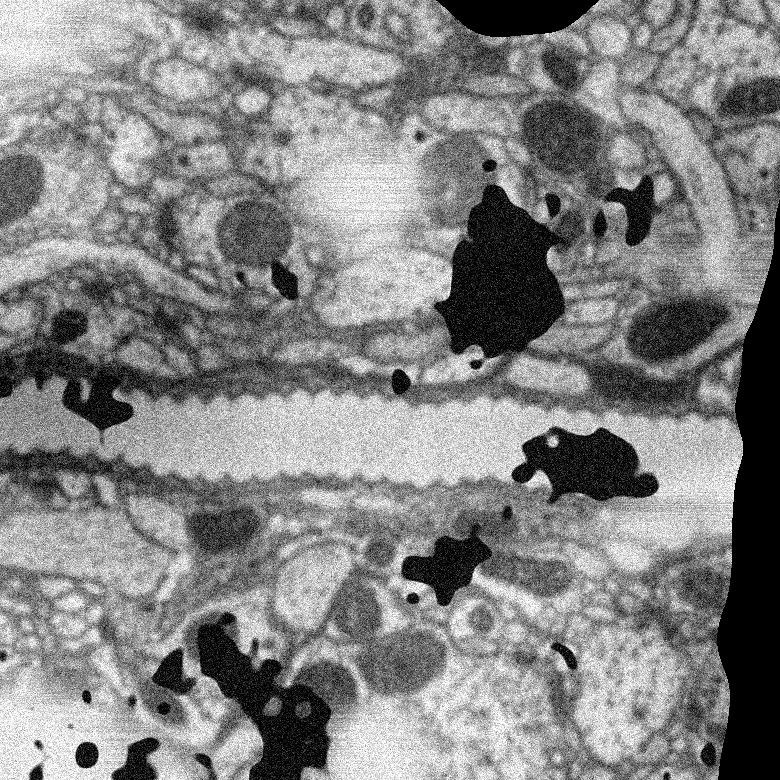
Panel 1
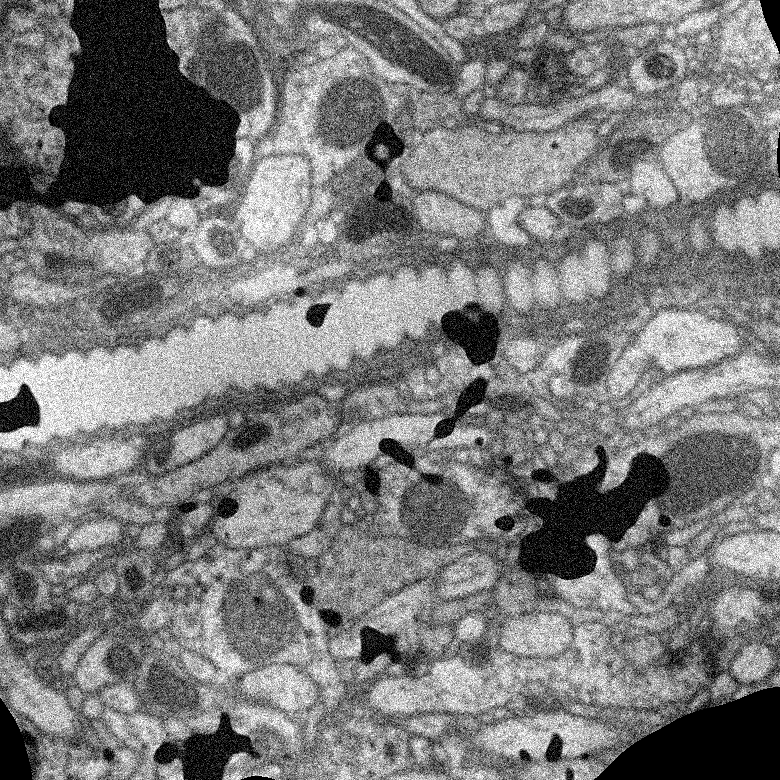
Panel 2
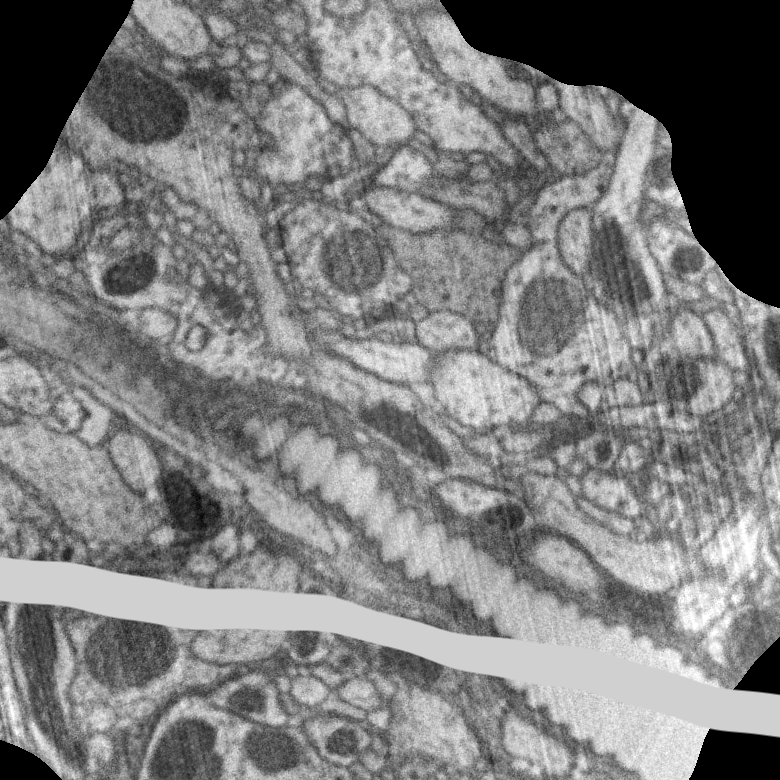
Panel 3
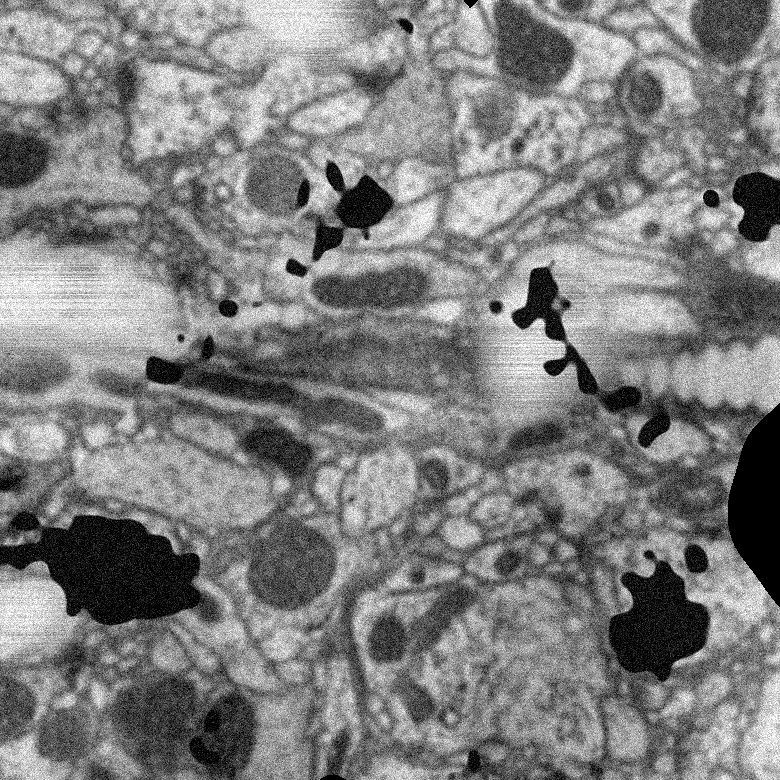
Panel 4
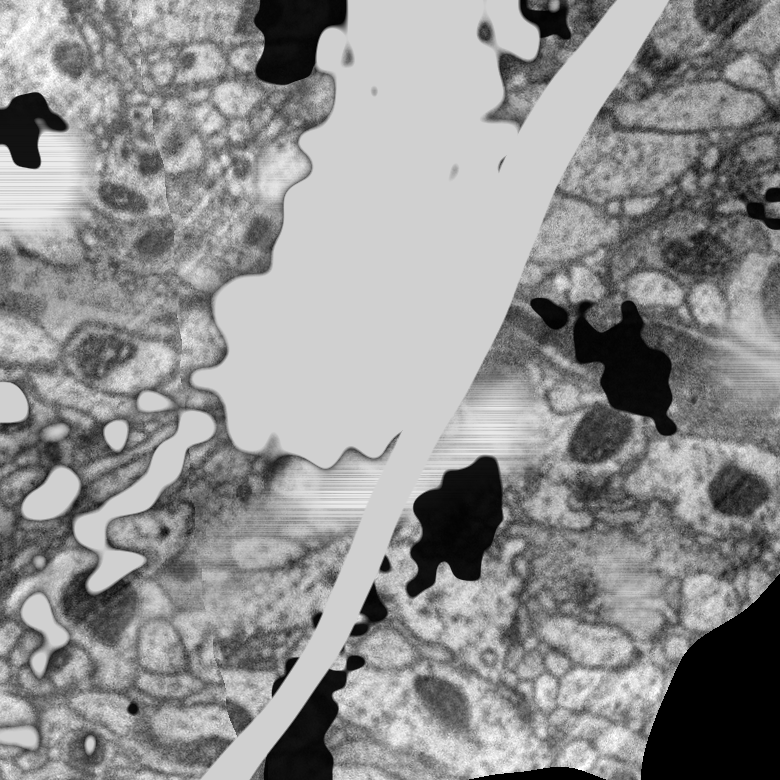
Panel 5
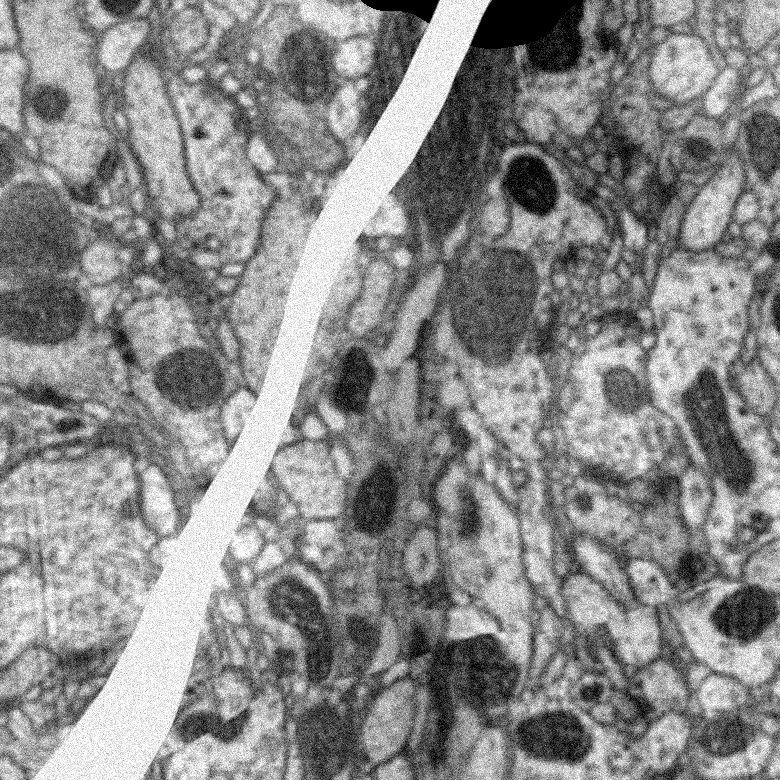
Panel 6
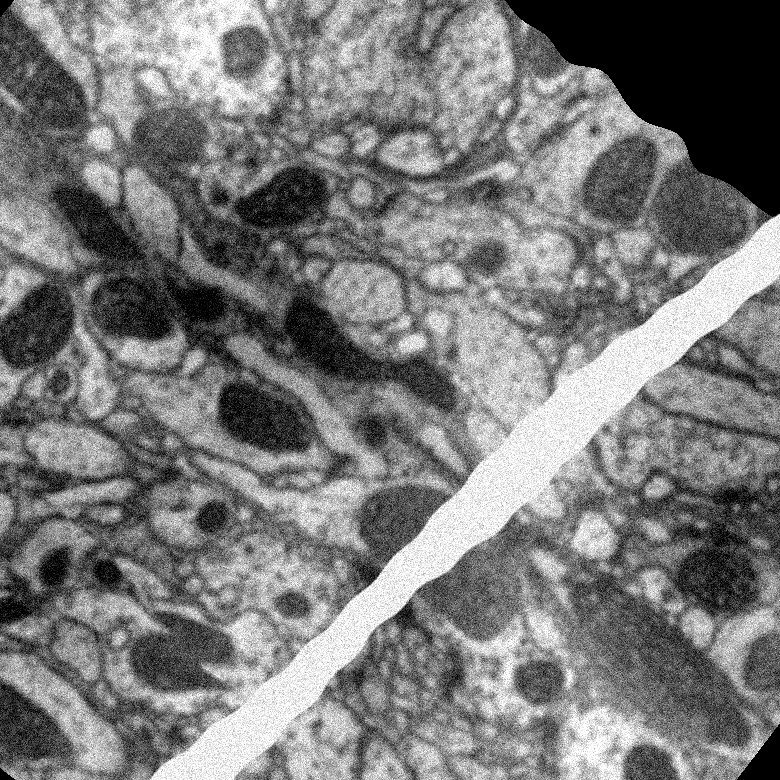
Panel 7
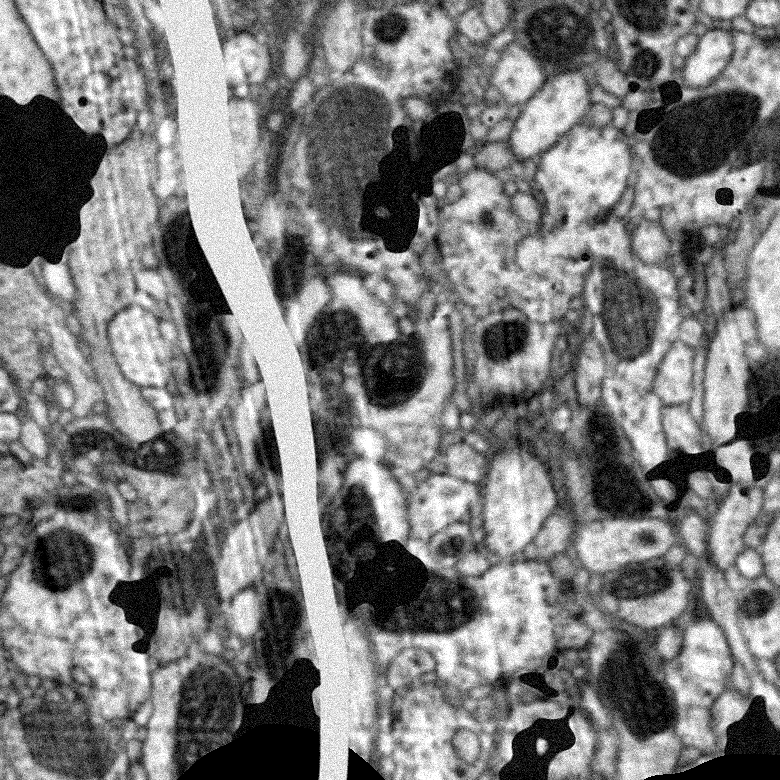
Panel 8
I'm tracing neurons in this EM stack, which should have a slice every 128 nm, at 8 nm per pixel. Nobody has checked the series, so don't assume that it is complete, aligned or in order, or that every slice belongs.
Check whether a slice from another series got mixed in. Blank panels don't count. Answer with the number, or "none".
none

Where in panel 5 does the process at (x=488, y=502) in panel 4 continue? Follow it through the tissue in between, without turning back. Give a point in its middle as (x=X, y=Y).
(x=204, y=118)

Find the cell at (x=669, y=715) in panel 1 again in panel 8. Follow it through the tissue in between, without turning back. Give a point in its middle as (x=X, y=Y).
(x=72, y=604)

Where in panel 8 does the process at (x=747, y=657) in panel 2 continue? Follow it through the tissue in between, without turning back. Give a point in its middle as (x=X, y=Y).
(x=715, y=50)

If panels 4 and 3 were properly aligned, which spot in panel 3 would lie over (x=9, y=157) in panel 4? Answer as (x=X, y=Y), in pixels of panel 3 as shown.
(x=135, y=101)

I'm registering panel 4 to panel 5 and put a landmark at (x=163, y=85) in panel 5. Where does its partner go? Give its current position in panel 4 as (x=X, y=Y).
(x=524, y=545)

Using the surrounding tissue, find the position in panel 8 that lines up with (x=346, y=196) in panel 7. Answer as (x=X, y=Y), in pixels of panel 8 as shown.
(x=73, y=415)

